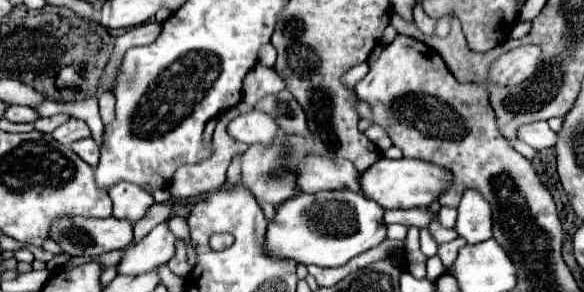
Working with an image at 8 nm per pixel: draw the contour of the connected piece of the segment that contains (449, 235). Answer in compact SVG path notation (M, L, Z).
M436 219L434 223L430 223L428 231L430 231L430 235L434 237L434 241L436 241L438 245L440 245L440 243L448 243L448 241L452 241L452 239L458 237L458 233L456 233L454 229L444 229L444 227L438 223L438 219Z

